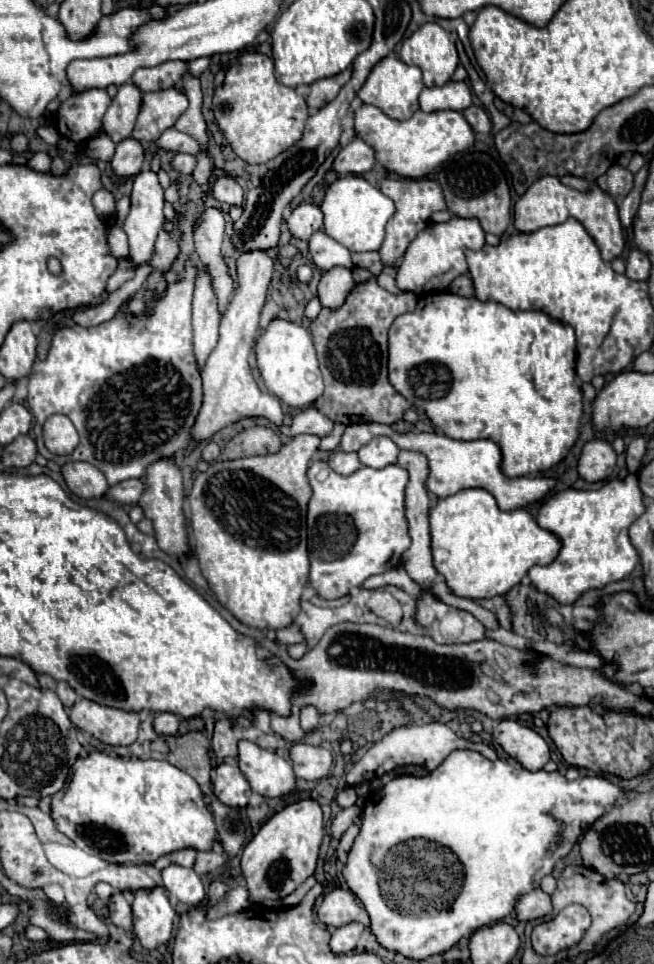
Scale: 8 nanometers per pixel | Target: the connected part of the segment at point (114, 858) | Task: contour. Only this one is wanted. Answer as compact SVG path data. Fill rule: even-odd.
M93 752L79 758L73 766L73 776L67 790L53 802L53 820L59 832L69 836L81 850L99 856L107 862L147 862L153 864L159 856L177 850L211 850L219 840L213 814L203 800L199 784L167 760L125 760L103 752Z

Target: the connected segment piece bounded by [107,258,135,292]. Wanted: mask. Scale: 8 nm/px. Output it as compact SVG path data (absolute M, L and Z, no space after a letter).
M129 258L121 260L121 266L115 270L115 274L107 280L107 292L115 292L123 282L131 280L135 276L135 268L133 268L133 262Z

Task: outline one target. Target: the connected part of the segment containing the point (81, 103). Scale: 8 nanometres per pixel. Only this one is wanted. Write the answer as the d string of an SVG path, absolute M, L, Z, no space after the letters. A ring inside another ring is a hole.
M93 88L85 94L71 96L57 112L57 130L73 142L85 142L101 134L101 118L109 108L111 98L105 90Z

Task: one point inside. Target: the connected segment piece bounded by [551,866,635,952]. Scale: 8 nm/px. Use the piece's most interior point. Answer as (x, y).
(607, 903)

